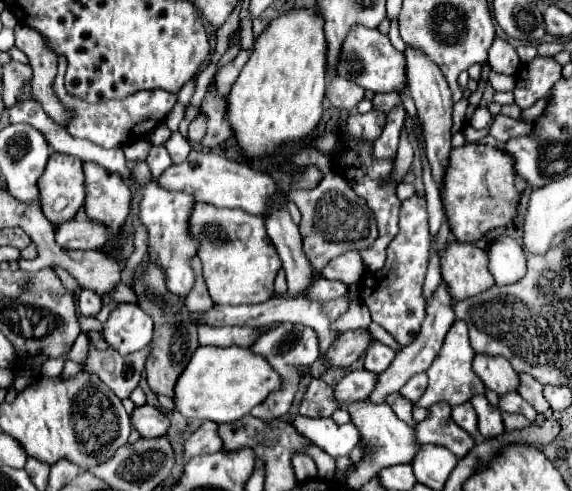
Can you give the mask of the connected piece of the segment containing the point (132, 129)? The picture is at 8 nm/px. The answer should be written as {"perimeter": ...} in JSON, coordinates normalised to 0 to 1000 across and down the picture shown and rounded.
{"perimeter":[[[105,114],[101,118],[101,155],[98,155],[98,171],[94,171],[101,200],[108,204],[108,212],[122,212],[122,220],[136,220],[136,236],[129,236],[129,244],[122,248],[122,261],[115,261],[115,265],[122,269],[122,277],[157,285],[178,301],[217,297],[217,293],[234,289],[241,281],[255,281],[262,273],[262,265],[269,265],[276,253],[287,248],[287,240],[294,236],[294,228],[304,220],[304,212],[311,204],[311,196],[297,191],[297,187],[252,183],[252,187],[227,191],[224,200],[213,200],[213,204],[189,204],[189,208],[175,208],[175,212],[157,212],[136,196],[126,196],[115,183],[112,147],[115,147],[115,118]]]}

